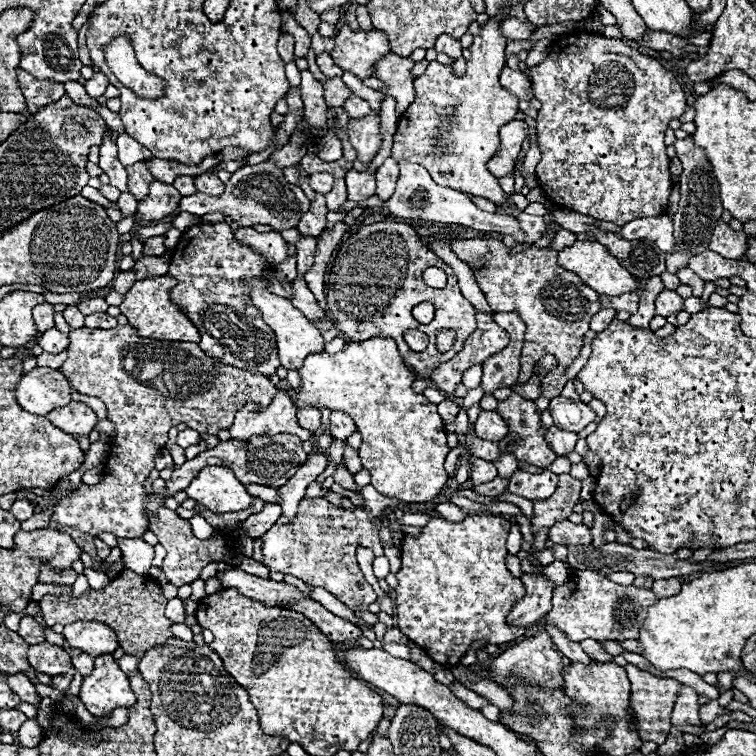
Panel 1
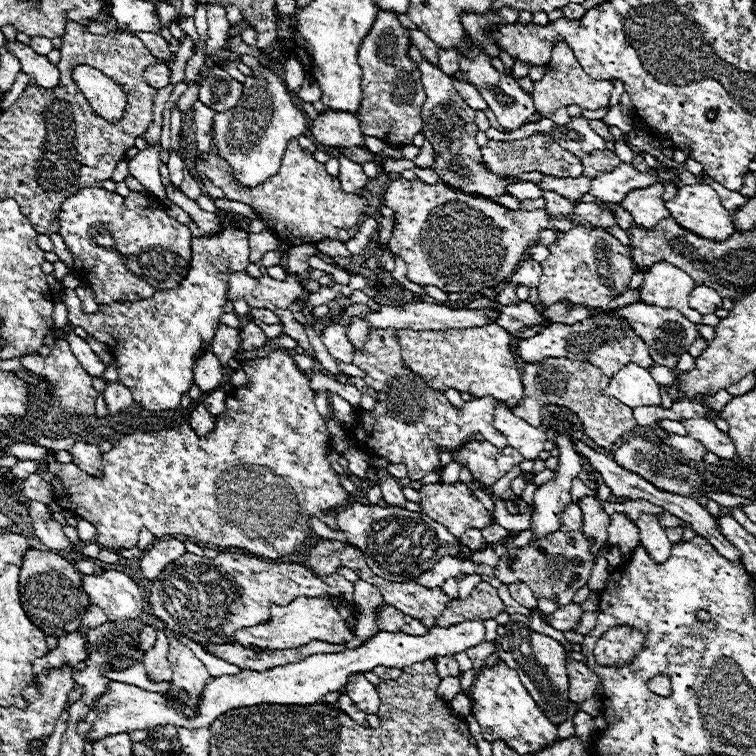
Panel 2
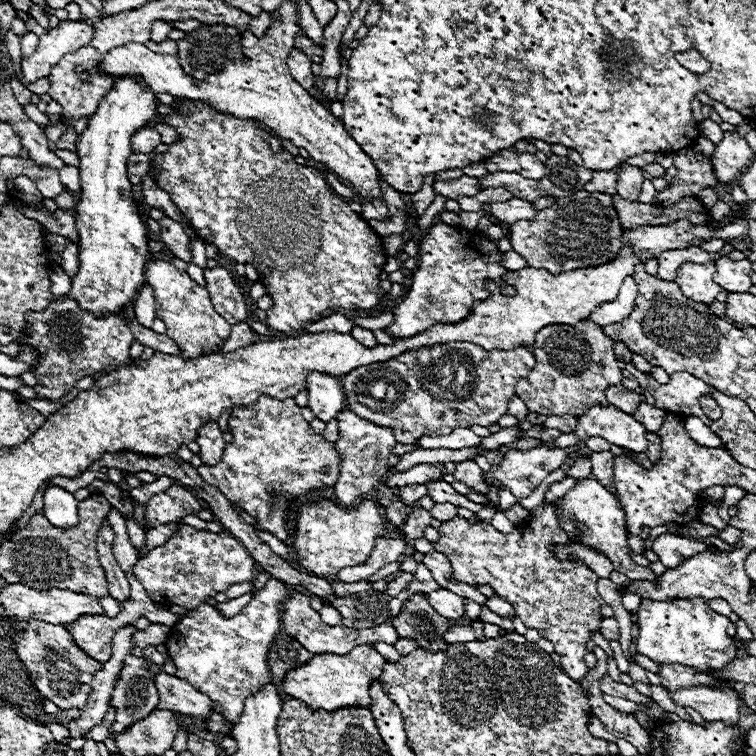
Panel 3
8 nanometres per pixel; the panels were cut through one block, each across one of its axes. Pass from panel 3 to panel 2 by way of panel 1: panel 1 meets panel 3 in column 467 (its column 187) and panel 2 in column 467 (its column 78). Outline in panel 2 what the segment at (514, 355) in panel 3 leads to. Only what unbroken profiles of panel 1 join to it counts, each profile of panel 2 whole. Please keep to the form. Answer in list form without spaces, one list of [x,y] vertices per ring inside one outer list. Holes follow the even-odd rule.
[[[486,324],[478,328],[464,328],[464,330],[396,330],[396,342],[400,344],[402,350],[402,362],[406,368],[410,368],[416,376],[424,380],[426,386],[446,392],[448,388],[456,388],[458,392],[468,392],[474,398],[484,398],[484,396],[494,396],[498,400],[504,400],[508,404],[518,404],[522,400],[522,380],[520,380],[520,370],[516,366],[516,358],[510,350],[510,334],[500,328],[498,324]],[[460,481],[451,485],[440,483],[425,484],[418,491],[421,497],[420,508],[422,508],[422,514],[426,514],[434,522],[446,526],[450,530],[450,534],[454,534],[456,538],[460,538],[468,528],[482,530],[482,528],[492,524],[492,520],[490,520],[492,512],[486,510],[482,506],[482,502],[472,496],[468,486]]]

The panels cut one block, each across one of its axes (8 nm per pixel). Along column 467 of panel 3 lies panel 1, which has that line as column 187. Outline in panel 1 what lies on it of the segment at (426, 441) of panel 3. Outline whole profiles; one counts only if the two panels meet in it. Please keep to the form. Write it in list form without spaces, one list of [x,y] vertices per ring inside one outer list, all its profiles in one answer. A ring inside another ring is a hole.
[[[186,428],[186,430],[182,430],[182,432],[178,434],[178,446],[182,446],[182,448],[188,448],[188,446],[198,444],[198,442],[200,442],[200,434],[198,434],[196,430]]]

